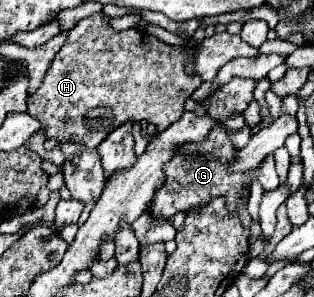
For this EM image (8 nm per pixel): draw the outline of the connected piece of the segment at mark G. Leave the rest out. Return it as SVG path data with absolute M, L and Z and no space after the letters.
M215 125L207 137L207 141L185 143L177 147L177 155L163 167L167 181L161 191L157 191L155 201L149 205L151 213L159 219L173 219L179 211L193 211L213 197L225 195L229 211L235 211L235 205L243 193L243 179L247 173L231 173L227 171L227 163L235 157L235 147L229 141L229 135L223 125Z

